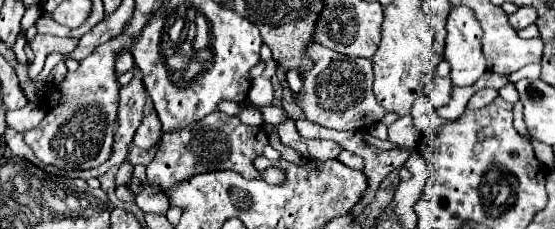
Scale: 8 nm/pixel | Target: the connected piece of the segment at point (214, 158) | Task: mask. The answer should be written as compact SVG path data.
M211 112L199 122L193 122L191 126L161 136L155 160L147 166L147 180L151 186L167 192L173 184L181 182L183 178L213 170L235 170L245 178L257 178L253 160L263 154L263 148L267 144L269 144L269 134L265 130L245 126L237 116Z

